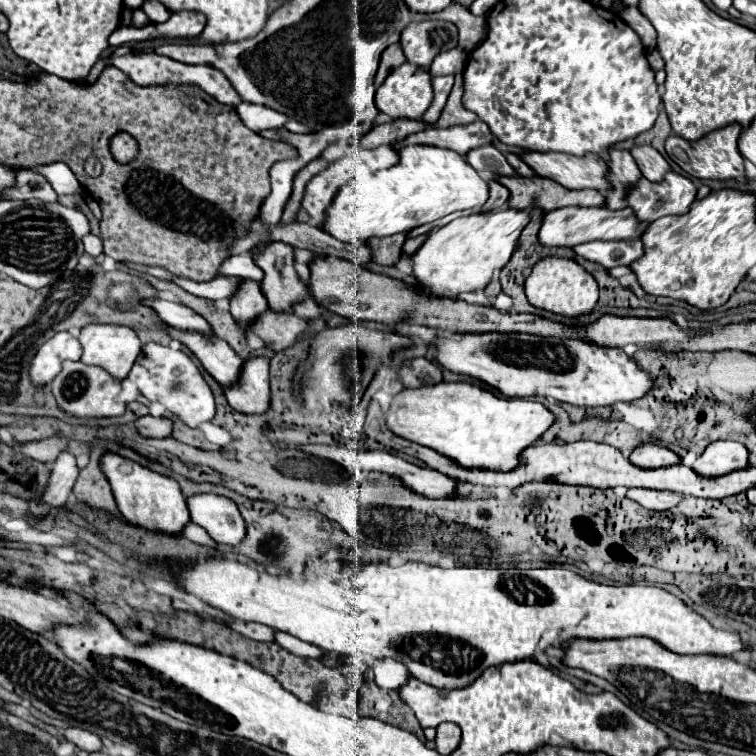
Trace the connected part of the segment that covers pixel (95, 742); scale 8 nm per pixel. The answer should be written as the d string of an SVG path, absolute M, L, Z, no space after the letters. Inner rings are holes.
M78 728L78 734L74 730L72 732L66 730L66 738L72 742L78 742L78 748L84 752L100 752L102 750L102 740L96 734L82 730L82 728Z

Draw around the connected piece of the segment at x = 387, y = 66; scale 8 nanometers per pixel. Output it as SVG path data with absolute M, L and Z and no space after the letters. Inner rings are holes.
M396 44L388 46L388 48L382 52L382 58L380 58L380 68L378 68L378 74L376 74L376 82L382 84L384 78L386 78L394 68L398 68L398 66L404 64L404 62L406 62L406 60L404 60L404 52L400 50L400 46L396 46Z

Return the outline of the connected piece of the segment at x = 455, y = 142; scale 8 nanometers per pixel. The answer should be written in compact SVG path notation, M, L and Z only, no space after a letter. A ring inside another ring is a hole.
M476 120L472 124L452 126L446 130L432 126L432 128L426 128L422 132L410 134L400 142L394 142L392 146L396 150L400 150L400 148L404 148L404 144L432 144L438 148L448 148L448 150L466 154L472 148L478 148L482 144L490 144L492 140L494 140L494 136L490 134L488 126L482 120Z

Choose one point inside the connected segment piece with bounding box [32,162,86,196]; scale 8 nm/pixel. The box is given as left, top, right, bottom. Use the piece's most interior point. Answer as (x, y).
(63, 181)

